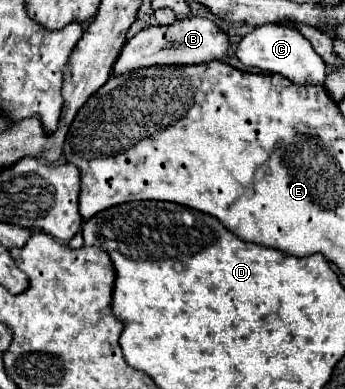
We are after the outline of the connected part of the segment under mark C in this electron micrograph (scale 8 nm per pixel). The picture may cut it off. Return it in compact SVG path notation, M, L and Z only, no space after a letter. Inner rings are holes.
M266 24L262 28L254 28L238 44L236 56L246 66L282 74L284 78L288 78L298 86L310 86L310 84L324 86L324 80L326 80L324 60L314 52L314 48L310 46L310 42L306 42L300 30L294 30L294 26L288 26L288 24Z

